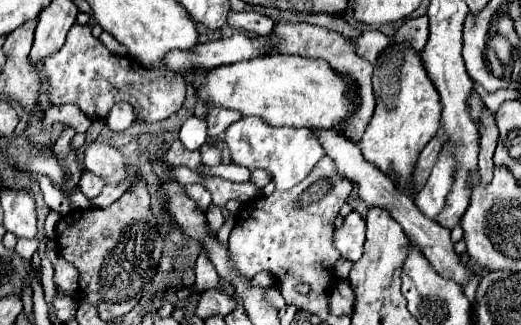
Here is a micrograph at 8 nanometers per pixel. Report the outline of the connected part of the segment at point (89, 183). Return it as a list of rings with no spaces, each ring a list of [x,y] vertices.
[[[84,171],[84,173],[82,173],[82,177],[80,177],[80,181],[78,181],[78,187],[80,187],[80,191],[82,191],[88,199],[92,199],[92,197],[96,197],[96,195],[102,191],[104,181],[102,181],[102,179],[98,179],[96,175],[92,175],[92,173]]]

